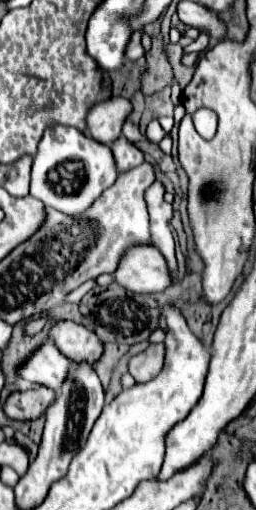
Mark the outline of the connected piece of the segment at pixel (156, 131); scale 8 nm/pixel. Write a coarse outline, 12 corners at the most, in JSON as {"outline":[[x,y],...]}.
{"outline":[[159,121],[147,125],[147,139],[159,143],[167,133]]}

